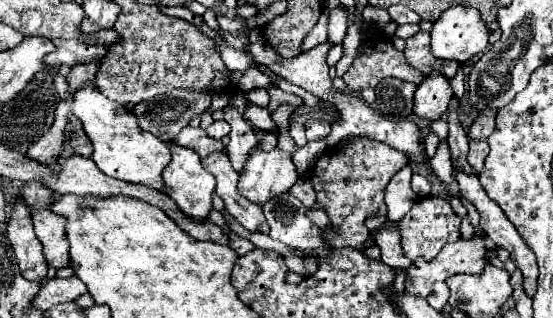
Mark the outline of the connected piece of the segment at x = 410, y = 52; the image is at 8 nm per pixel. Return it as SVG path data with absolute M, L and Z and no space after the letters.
M419 31L417 35L406 40L404 55L409 65L419 69L423 75L429 75L431 71L441 71L443 75L447 75L447 79L453 79L459 69L459 63L435 59L435 55L431 55L430 41L431 37L425 31Z

